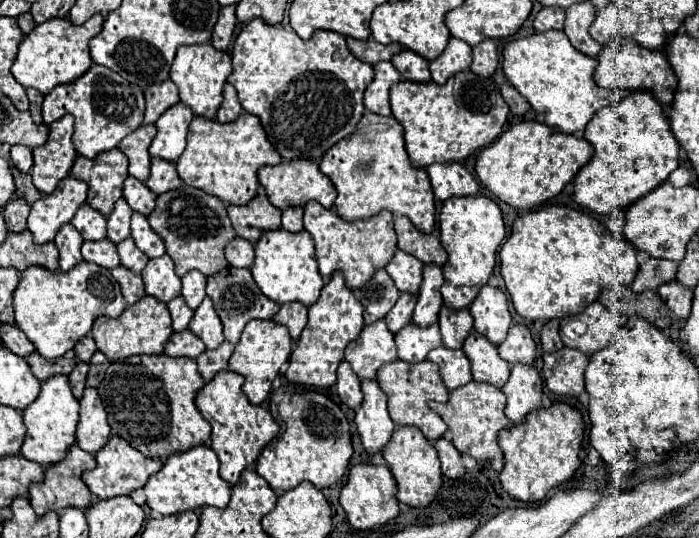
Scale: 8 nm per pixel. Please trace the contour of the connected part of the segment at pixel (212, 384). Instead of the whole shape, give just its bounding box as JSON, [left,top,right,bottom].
[196,371,278,485]

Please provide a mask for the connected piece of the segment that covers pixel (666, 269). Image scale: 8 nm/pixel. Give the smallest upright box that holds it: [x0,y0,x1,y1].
[632,257,676,293]

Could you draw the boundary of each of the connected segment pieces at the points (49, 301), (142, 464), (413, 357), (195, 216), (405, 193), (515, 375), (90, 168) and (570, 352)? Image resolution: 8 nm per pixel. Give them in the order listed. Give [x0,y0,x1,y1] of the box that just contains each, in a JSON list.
[[14,261,126,361],[82,437,162,499],[396,321,442,363],[148,185,236,277],[320,111,436,233],[502,363,542,423],[70,149,128,215],[544,347,588,397]]

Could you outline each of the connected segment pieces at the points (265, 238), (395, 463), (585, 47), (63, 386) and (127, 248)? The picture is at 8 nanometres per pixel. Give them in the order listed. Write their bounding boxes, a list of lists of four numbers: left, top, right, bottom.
[[252,229,324,305],[382,427,442,507],[564,1,602,57],[20,375,78,465],[118,237,148,273]]

